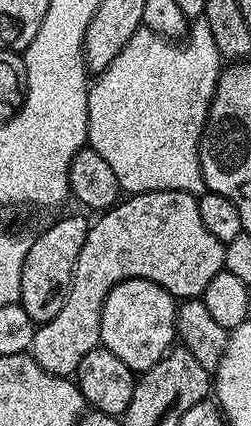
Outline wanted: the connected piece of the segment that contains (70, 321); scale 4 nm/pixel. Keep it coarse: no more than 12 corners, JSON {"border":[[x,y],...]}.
{"border":[[136,193],[90,226],[68,299],[34,330],[45,373],[100,345],[112,287],[198,299],[225,244],[198,197]]}

